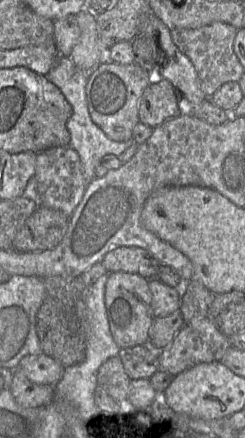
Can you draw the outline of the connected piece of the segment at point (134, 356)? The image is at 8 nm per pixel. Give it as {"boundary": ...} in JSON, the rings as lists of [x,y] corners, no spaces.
{"boundary":[[[147,343],[121,349],[119,357],[131,380],[150,379],[159,369],[158,352]]]}

